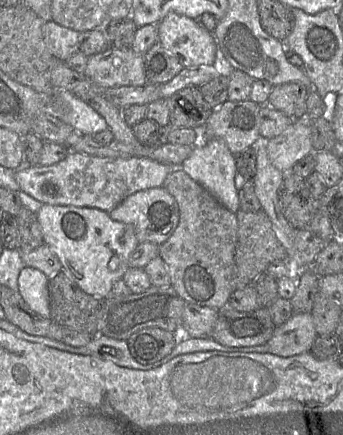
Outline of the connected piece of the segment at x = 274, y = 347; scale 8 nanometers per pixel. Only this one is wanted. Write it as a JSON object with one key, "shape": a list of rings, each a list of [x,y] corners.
{"shape":[[[311,312],[294,313],[285,323],[276,326],[272,337],[263,345],[268,346],[268,352],[282,357],[290,357],[309,351],[318,334]]]}

